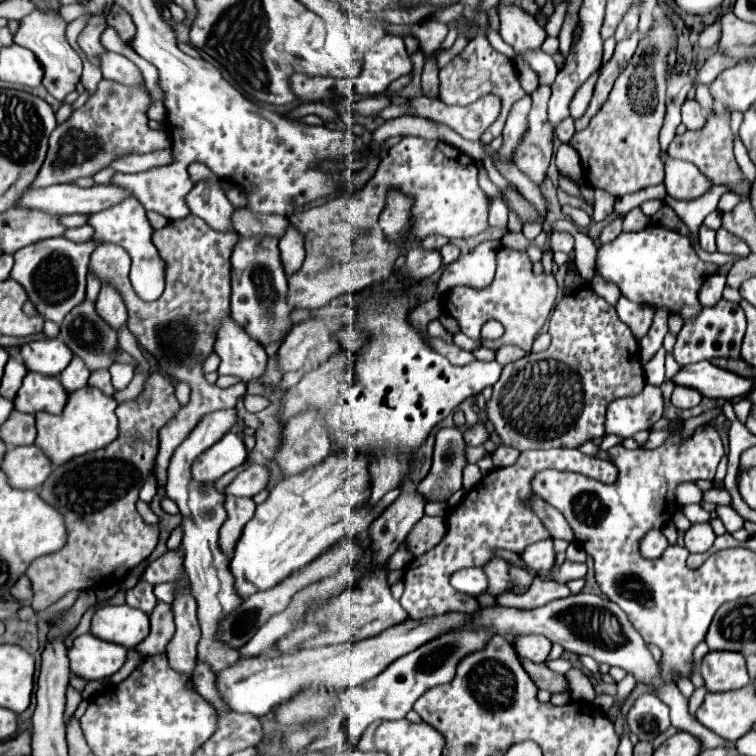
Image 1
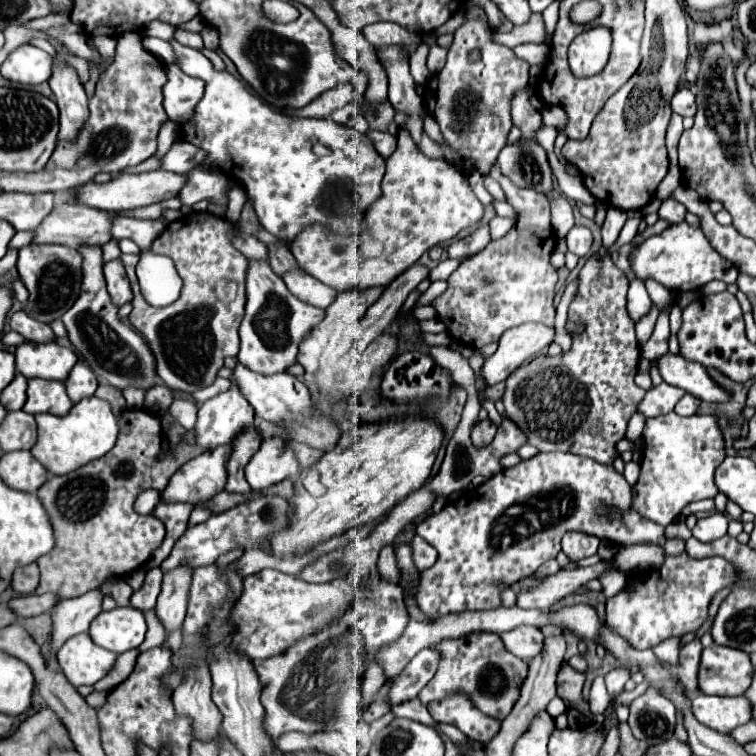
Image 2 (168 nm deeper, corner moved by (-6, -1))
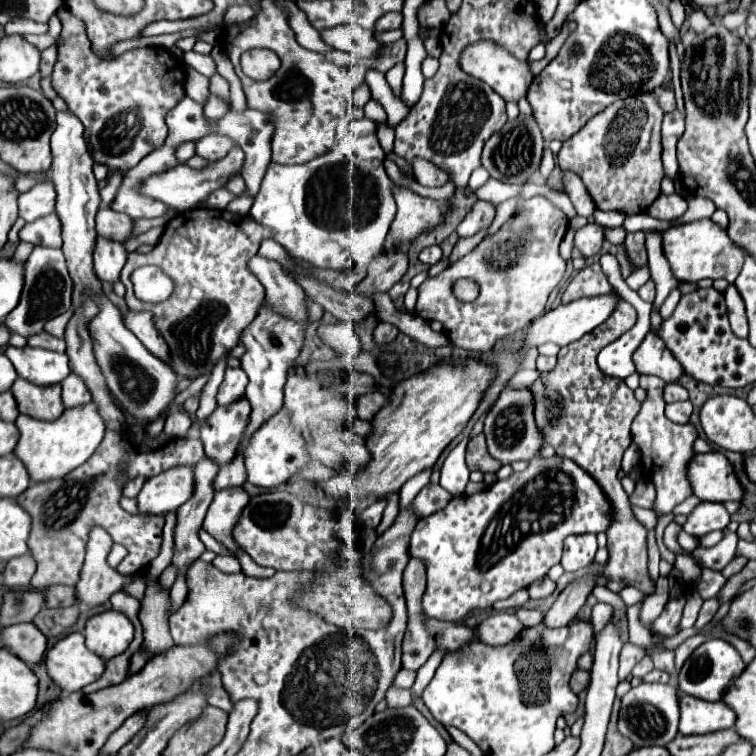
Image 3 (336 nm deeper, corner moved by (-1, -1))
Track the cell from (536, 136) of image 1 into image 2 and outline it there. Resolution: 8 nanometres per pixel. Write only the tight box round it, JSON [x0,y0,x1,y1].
[512,89,544,141]

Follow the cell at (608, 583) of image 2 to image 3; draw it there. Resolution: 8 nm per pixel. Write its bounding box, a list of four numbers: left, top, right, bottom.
[619,587,643,607]

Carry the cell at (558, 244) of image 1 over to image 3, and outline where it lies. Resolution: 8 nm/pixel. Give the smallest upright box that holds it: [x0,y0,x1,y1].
[575,223,605,257]

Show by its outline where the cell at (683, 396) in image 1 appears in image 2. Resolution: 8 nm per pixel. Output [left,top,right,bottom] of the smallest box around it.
[674,393,700,417]

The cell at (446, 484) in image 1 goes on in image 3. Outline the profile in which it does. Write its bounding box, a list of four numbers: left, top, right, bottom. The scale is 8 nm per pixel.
[485,387,543,465]

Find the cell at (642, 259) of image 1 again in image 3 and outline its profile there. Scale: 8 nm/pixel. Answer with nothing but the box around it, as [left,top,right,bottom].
[663,219,745,283]

